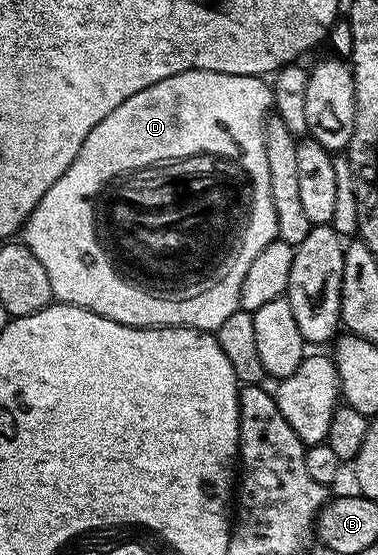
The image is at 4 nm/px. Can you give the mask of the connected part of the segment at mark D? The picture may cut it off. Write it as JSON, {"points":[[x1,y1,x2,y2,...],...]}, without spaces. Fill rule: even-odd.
{"points":[[185,71,172,77,164,77,164,81,156,81,156,85,148,85,148,89,140,89,136,97,128,97,120,109,112,109,96,129,88,133,84,145,80,145,80,153,76,153,76,161,64,169,64,177,40,197,36,209,26,218,20,232,21,242,27,249,36,253,36,261,44,265,44,273,48,273,48,281,52,285,54,299,60,303,71,303,77,307,88,309,100,317,108,317,120,325,129,327,187,327,201,331,218,332,227,317,232,317,240,309,240,285,244,281,244,273,252,265,252,260,272,240,278,238,276,229,276,209,272,209,272,193,268,185,268,156,264,154,264,129,266,120,274,106,271,84,257,75,229,75,215,71],[210,154,215,157,223,155,234,163,239,163,246,170,250,183,254,186,254,199,249,200,250,216,246,218,246,228,234,255,229,269,221,279,208,289,187,294,187,299,169,299,166,295,153,295,134,283,129,283,124,276,118,275,116,268,110,264,104,248,98,244,96,227,96,203,90,198,101,196,109,179,117,177,121,171,138,171,148,169,152,161,162,161,163,155]]}

